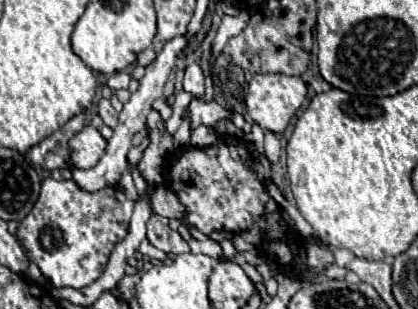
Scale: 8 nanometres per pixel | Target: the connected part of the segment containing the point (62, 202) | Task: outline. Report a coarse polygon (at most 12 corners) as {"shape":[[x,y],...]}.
{"shape":[[47,178],[17,238],[55,288],[85,288],[133,202]]}

